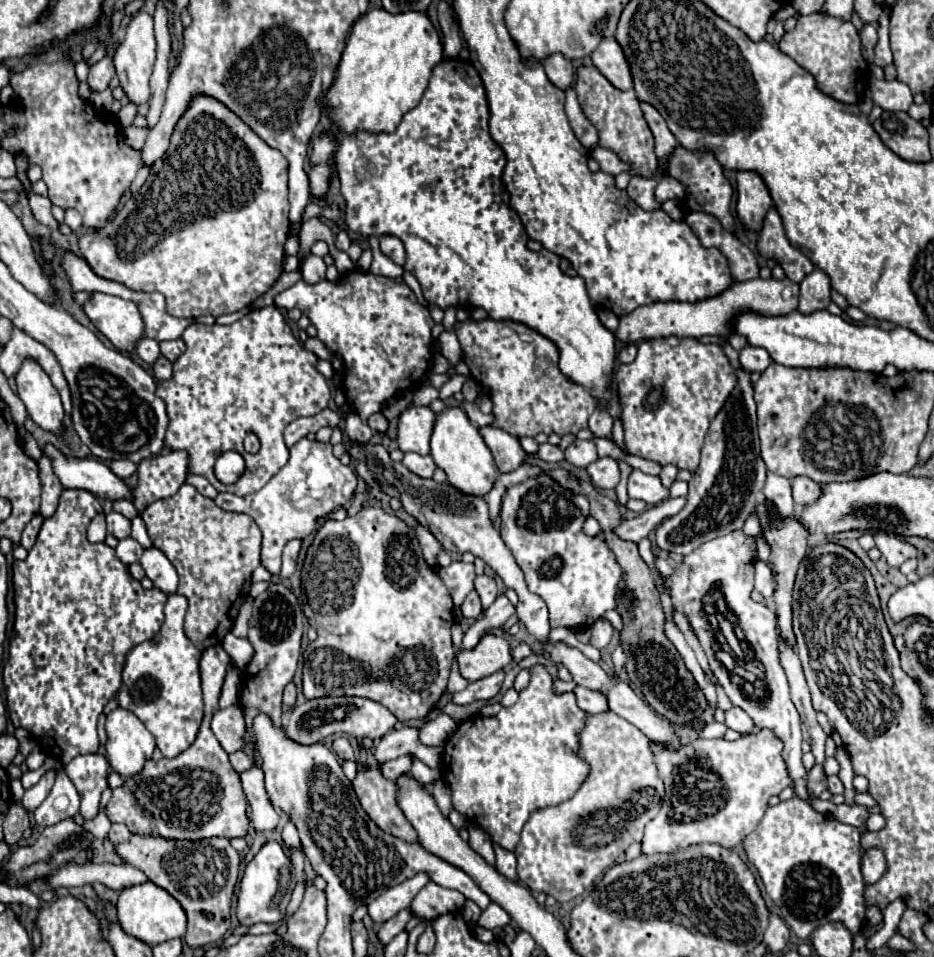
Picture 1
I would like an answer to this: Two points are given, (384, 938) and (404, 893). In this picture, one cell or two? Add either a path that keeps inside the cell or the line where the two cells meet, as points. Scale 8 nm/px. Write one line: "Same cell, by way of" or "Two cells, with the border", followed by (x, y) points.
Two cells, with the border (378, 926), (388, 921), (388, 919), (392, 919), (392, 917), (394, 917), (394, 915), (397, 915), (400, 911), (403, 911), (404, 909), (408, 908)

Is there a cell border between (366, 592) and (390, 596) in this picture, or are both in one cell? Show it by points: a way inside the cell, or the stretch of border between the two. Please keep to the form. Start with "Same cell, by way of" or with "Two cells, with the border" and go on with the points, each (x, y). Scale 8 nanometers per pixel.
Same cell, by way of (379, 591)

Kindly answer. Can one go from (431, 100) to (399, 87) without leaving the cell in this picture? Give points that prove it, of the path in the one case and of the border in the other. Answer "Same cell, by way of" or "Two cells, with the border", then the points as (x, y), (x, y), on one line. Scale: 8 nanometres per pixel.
Two cells, with the border (369, 133), (394, 133), (396, 131), (402, 117), (408, 111), (414, 109), (421, 101), (422, 95), (428, 86), (432, 69), (443, 58)

